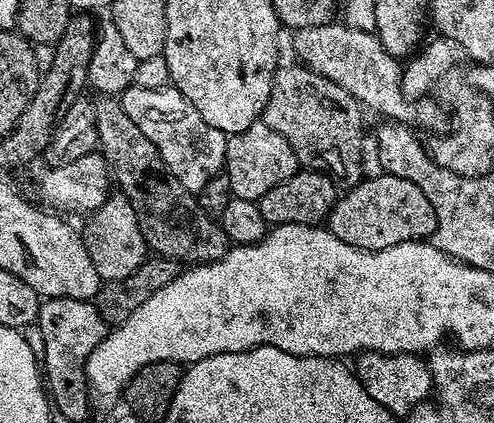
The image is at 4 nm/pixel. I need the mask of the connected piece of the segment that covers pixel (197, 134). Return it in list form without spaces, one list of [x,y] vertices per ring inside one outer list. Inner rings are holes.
[[[170,86],[161,90],[143,90],[131,87],[121,93],[119,97],[123,110],[147,138],[159,150],[163,162],[169,167],[169,172],[177,179],[178,184],[185,187],[185,191],[196,194],[211,182],[213,176],[222,175],[225,166],[226,133],[215,130],[187,102],[187,98],[176,88]]]

